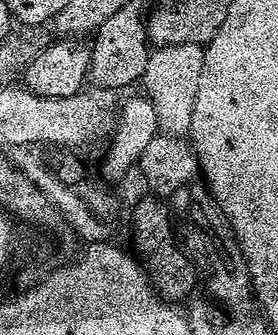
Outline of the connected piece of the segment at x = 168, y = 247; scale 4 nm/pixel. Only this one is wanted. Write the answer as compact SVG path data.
M145 194L134 206L133 240L137 243L136 255L143 261L143 268L151 281L153 291L162 301L181 306L185 299L184 304L194 295L192 292L197 288L197 268L189 261L188 254L177 245L173 220L169 217L169 208L165 204L168 203L158 195Z

